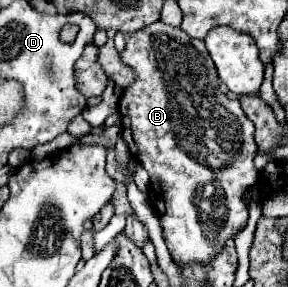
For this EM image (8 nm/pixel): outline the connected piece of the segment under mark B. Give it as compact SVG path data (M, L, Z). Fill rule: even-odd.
M154 22L148 28L142 28L138 32L132 32L130 36L126 36L126 50L120 54L124 64L132 66L136 70L136 82L128 88L124 88L120 100L118 100L118 112L120 112L120 122L122 122L122 136L130 146L130 154L140 162L140 166L150 174L150 202L152 206L158 210L160 216L160 224L164 228L164 240L166 246L174 258L176 264L208 264L220 250L222 244L226 244L226 240L236 238L238 232L242 232L242 228L248 222L248 204L244 198L246 188L250 188L252 184L258 182L258 170L252 170L252 160L258 154L258 146L254 144L254 124L252 120L246 120L246 114L242 112L240 100L230 100L226 94L220 92L220 78L216 74L214 62L208 56L208 50L204 46L202 40L194 40L190 36L186 36L186 32L182 32L182 28L174 28L168 26L164 22ZM206 184L214 184L216 186L216 202L198 202L198 192L206 186Z

